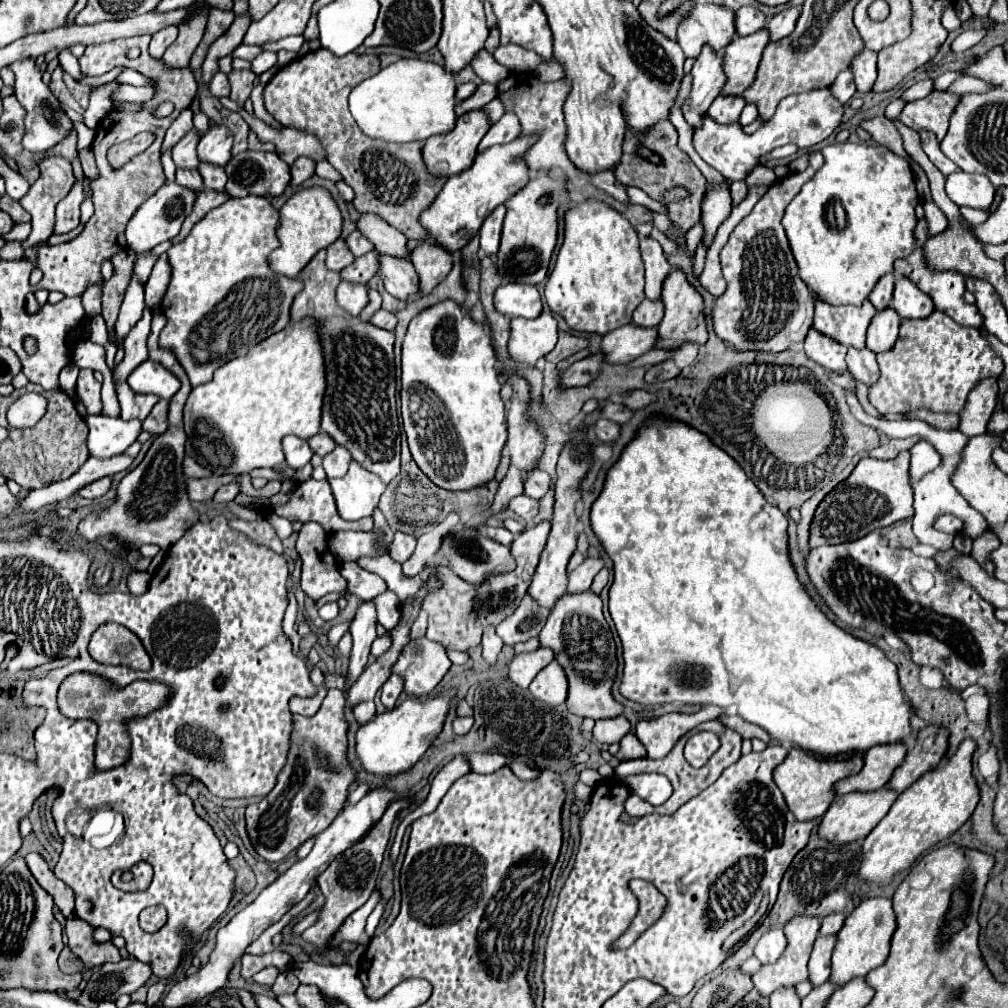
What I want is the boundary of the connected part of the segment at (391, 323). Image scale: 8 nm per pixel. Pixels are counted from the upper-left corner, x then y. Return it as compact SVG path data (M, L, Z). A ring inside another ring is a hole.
M382 308L372 316L370 322L374 322L378 328L384 328L384 330L394 330L396 324L398 324L396 316L390 314L390 312L386 312L386 310L382 310Z

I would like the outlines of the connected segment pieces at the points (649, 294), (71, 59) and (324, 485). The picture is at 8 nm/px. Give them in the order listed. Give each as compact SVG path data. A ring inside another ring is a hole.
M652 238L640 240L640 252L642 252L644 268L646 268L644 294L648 300L658 300L660 290L662 290L662 282L672 272L672 268L662 252L662 246L656 240L652 240Z
M62 50L58 54L58 60L60 60L60 66L64 68L64 72L70 72L70 76L74 76L74 78L82 78L78 60L76 60L76 56L70 50Z
M310 478L305 482L300 482L286 504L268 508L266 514L276 514L290 522L302 522L302 524L318 522L328 534L336 530L368 532L372 528L372 518L362 518L358 522L346 522L338 516L334 496L330 492L330 485L326 479ZM306 485L312 485L312 488L306 488Z

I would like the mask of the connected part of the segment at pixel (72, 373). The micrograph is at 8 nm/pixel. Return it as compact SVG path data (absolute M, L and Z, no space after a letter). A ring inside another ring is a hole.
M66 366L60 374L60 388L70 396L76 398L74 394L74 386L76 386L76 376L78 376L78 368L76 366Z

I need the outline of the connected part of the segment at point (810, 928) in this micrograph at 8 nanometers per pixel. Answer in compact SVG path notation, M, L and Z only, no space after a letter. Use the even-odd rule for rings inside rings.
M794 916L794 920L788 920L784 924L784 934L788 940L786 950L774 964L762 964L760 970L752 976L754 986L758 988L758 992L762 992L762 996L770 996L780 986L796 986L808 978L806 966L808 966L808 958L812 952L812 944L818 936L818 930L820 930L820 920L816 916Z

